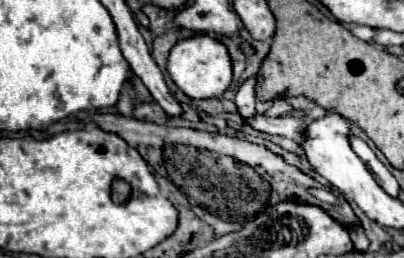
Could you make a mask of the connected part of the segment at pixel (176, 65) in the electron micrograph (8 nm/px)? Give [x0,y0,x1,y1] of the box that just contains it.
[167,33,233,99]

